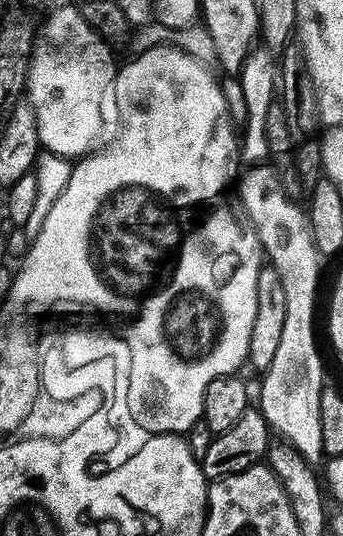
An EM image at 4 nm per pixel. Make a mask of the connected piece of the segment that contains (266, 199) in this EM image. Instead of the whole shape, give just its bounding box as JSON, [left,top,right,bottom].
[241,48,323,464]

